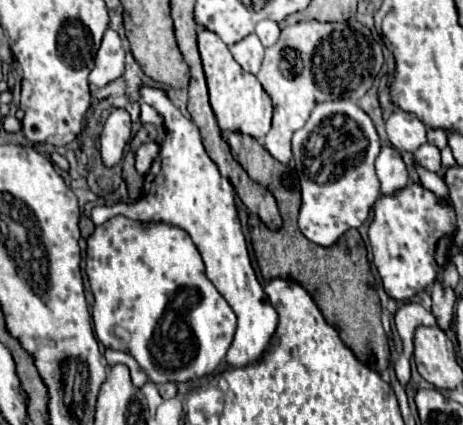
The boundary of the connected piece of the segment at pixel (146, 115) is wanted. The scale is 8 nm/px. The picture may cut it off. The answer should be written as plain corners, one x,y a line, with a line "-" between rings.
140,102
140,121
142,124
151,123
155,125
162,125
163,118
151,106
144,102

